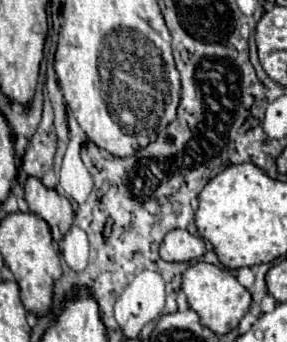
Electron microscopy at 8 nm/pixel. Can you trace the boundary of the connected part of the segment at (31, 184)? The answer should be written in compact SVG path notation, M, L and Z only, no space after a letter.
M29 178L25 182L25 200L29 210L49 224L53 240L61 242L67 230L73 226L71 202L55 190L45 188L37 178Z

